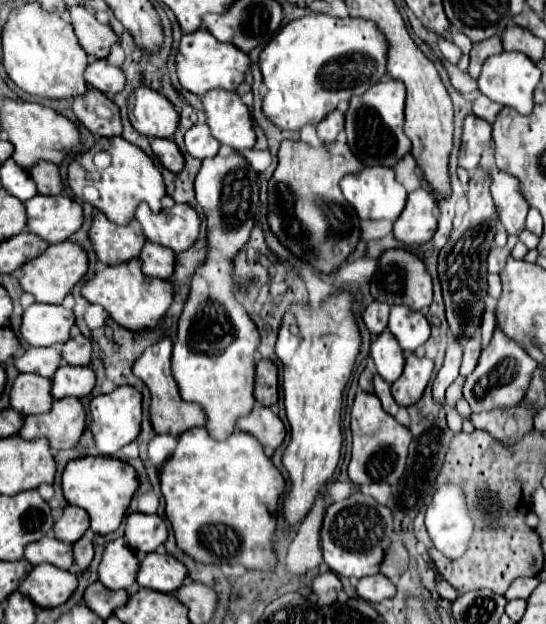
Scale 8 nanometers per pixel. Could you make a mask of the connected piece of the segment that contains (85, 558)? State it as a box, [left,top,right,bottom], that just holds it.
[72,538,94,570]

